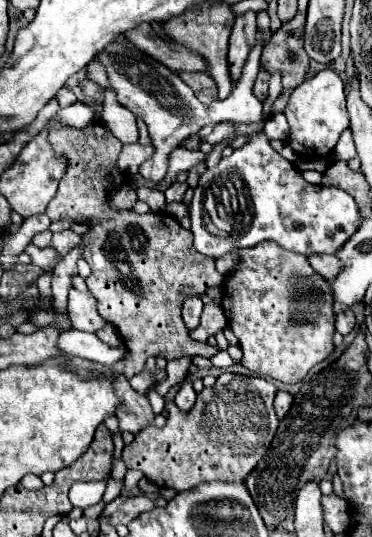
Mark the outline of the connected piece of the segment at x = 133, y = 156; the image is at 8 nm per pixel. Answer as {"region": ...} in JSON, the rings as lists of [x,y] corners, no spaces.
{"region":[[[128,143],[122,147],[120,155],[118,155],[118,167],[128,173],[128,175],[134,175],[138,173],[140,165],[144,161],[148,161],[152,157],[152,151],[154,147],[152,145],[142,145],[142,143]]]}

